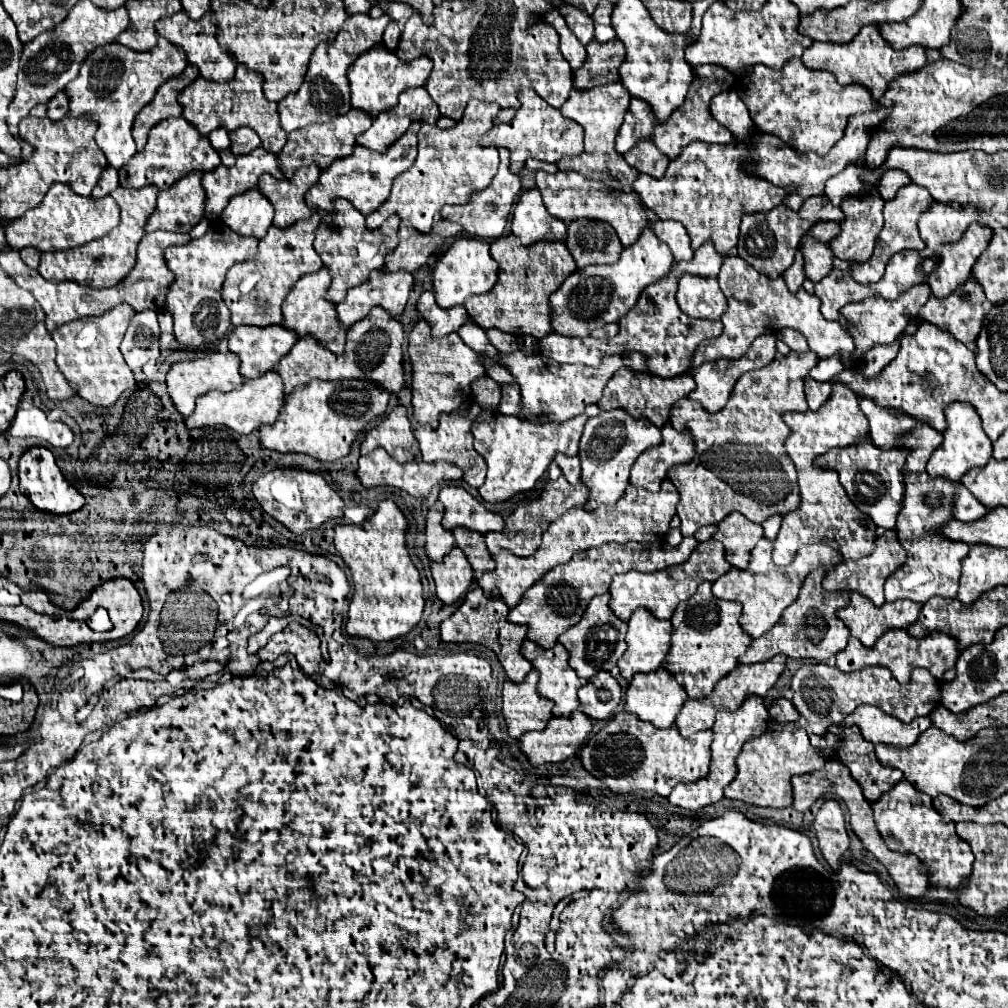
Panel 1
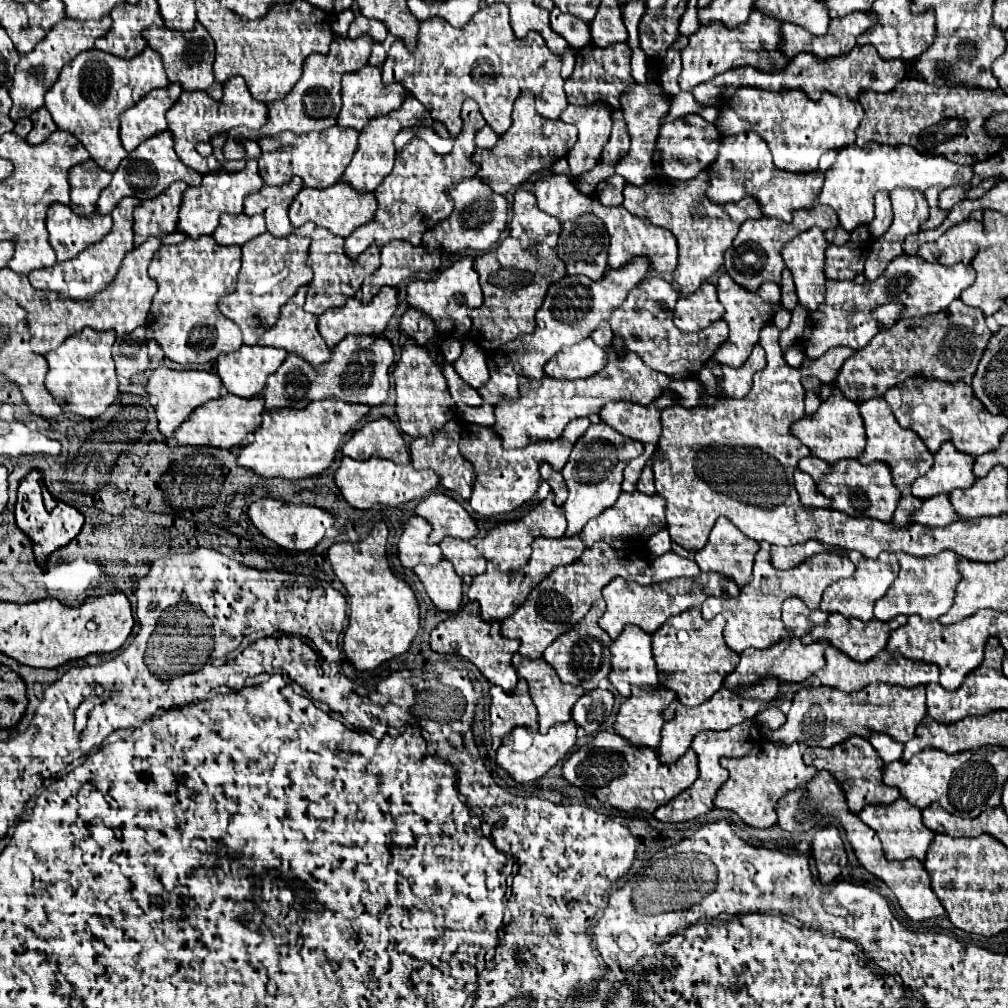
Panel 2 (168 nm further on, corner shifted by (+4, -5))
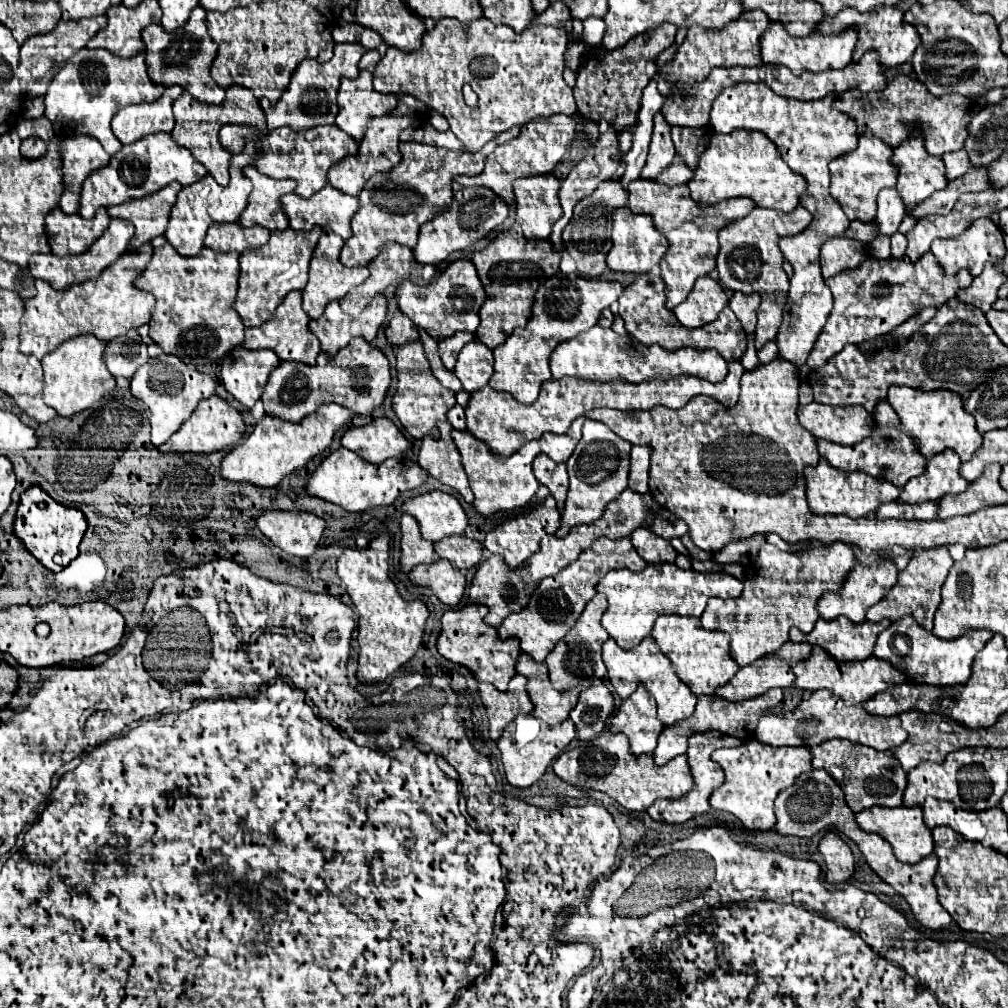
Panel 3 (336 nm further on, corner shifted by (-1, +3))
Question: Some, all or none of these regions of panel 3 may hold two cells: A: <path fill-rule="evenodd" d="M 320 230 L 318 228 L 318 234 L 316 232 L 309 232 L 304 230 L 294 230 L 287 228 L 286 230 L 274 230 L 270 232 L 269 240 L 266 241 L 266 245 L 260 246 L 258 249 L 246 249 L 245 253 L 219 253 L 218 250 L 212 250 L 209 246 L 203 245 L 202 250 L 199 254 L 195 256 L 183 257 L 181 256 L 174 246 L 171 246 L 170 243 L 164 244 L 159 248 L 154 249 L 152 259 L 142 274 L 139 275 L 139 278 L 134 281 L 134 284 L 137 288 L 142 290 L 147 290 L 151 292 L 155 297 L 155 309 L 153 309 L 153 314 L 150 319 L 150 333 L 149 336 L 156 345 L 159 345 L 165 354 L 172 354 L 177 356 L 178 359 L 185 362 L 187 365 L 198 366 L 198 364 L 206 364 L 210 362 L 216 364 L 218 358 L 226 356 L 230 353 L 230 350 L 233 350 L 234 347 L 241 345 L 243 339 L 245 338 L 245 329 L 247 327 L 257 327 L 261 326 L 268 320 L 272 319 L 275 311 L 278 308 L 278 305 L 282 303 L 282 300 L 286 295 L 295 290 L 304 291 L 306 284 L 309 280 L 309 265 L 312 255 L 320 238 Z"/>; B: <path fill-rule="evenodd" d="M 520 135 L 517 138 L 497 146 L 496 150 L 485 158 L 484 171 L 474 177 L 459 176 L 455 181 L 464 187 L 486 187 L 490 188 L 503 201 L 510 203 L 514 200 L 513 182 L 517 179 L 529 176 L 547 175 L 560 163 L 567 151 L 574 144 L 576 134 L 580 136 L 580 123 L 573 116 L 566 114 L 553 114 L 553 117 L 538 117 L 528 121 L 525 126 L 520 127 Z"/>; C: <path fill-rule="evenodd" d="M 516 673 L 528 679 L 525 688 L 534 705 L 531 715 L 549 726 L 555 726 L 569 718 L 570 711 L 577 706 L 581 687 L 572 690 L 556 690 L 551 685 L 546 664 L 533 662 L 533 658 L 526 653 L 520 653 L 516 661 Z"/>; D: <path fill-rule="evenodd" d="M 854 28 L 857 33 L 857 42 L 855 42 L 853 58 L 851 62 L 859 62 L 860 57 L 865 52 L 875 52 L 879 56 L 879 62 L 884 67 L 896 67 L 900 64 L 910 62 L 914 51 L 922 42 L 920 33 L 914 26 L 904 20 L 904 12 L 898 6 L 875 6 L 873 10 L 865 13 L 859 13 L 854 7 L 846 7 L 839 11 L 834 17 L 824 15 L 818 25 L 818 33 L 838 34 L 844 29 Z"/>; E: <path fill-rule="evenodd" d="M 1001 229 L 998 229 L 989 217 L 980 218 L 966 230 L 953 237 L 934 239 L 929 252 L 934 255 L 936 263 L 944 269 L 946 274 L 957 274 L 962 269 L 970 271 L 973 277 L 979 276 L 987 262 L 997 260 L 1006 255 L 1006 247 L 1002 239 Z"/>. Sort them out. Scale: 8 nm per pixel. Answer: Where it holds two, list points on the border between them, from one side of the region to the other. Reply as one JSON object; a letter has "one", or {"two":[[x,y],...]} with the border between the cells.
{"A":{"two":[[240,253],[238,259],[237,293],[233,301],[233,307],[246,327]]},"B":"one","C":"one","D":"one","E":"one"}

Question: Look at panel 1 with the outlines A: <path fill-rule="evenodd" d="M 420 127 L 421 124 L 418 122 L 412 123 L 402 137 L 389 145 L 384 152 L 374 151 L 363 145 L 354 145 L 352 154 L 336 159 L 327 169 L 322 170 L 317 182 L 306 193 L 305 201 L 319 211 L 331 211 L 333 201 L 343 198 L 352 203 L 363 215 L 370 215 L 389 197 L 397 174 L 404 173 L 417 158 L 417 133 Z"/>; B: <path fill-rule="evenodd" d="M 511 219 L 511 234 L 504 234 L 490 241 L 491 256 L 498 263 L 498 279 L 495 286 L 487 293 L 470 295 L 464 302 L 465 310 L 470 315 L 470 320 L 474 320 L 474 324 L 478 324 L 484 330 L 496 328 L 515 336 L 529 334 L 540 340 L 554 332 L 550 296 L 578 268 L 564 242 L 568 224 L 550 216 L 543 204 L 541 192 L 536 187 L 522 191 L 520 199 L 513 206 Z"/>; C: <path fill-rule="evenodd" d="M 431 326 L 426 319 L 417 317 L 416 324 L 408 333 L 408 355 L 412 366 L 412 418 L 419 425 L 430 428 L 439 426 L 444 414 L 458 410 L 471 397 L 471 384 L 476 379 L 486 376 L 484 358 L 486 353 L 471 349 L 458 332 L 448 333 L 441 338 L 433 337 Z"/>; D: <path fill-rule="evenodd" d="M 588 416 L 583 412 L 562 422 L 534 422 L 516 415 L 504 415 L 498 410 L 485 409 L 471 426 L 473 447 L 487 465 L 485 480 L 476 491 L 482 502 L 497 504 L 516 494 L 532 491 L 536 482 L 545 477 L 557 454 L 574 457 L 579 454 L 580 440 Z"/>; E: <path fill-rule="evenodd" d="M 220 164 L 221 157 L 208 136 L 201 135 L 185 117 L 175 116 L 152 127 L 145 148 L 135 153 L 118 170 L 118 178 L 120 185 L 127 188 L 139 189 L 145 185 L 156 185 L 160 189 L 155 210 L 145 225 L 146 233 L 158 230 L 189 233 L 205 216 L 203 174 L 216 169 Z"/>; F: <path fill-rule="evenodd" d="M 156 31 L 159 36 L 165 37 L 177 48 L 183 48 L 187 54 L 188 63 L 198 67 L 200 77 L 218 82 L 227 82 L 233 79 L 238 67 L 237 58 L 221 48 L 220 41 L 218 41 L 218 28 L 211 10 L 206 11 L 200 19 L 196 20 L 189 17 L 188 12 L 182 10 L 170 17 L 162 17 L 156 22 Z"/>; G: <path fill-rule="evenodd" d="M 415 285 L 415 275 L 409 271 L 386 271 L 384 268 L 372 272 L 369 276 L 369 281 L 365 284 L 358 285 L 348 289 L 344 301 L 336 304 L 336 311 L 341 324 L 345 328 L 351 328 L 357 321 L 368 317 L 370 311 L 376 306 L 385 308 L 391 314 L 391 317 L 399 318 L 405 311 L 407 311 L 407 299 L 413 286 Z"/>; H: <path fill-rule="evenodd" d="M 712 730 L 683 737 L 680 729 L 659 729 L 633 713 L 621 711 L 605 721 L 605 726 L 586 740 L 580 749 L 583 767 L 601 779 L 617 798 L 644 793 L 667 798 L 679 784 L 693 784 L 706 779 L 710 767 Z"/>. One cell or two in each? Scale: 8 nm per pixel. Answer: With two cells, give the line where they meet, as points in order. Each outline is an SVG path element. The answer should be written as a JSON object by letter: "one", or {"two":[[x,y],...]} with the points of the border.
{"A":"one","B":{"two":[[511,234],[523,245],[532,244],[538,240],[561,240],[563,242]]},"C":"one","D":"one","E":{"two":[[203,172],[189,172],[167,188],[160,190]]},"F":"one","G":"one","H":"one"}

